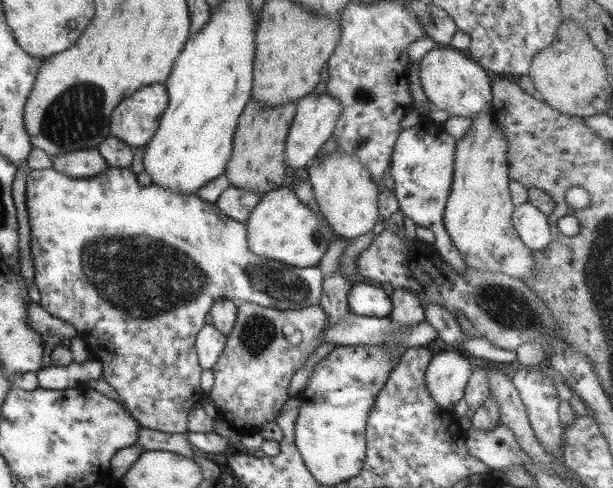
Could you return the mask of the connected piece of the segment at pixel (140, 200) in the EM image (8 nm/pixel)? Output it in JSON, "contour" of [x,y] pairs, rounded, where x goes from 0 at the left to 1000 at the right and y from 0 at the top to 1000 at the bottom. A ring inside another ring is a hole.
{"contour":[[[175,342],[170,352],[147,365],[114,365],[85,344],[51,348],[41,363],[41,424],[49,461],[47,504],[55,539],[54,578],[65,600],[64,627],[82,648],[116,664],[129,680],[132,695],[144,705],[152,723],[150,738],[166,750],[166,779],[183,791],[204,828],[210,850],[232,877],[271,889],[290,889],[305,881],[308,840],[325,830],[336,811],[336,803],[323,789],[328,756],[321,742],[321,725],[316,725],[316,693],[334,664],[333,648],[356,613],[370,613],[385,623],[408,619],[429,631],[465,637],[519,625],[524,607],[527,566],[517,547],[485,549],[411,520],[401,502],[401,465],[395,463],[395,457],[372,447],[351,418],[333,414],[320,395],[290,398],[250,377],[228,381],[222,375],[222,359],[214,355],[210,342]],[[170,721],[183,725],[186,738],[163,730]]]}

